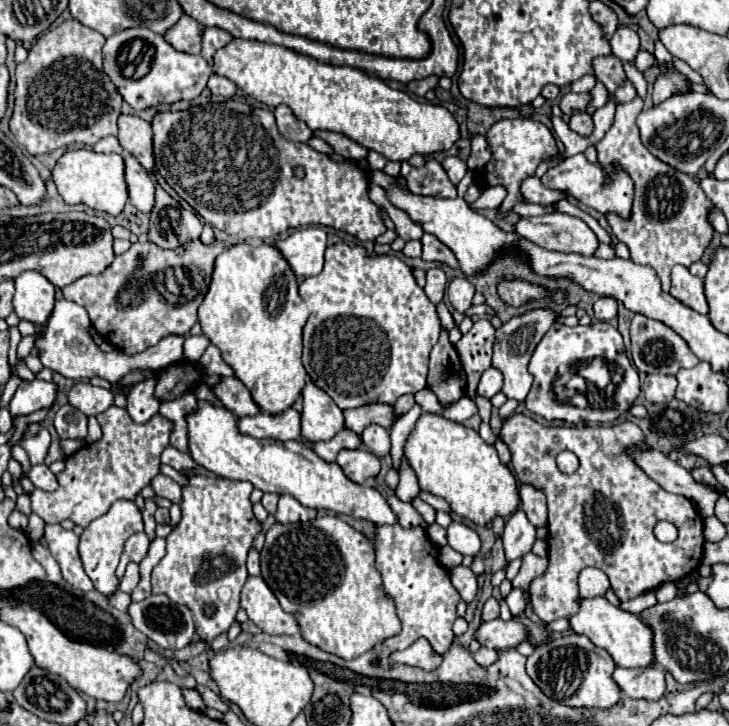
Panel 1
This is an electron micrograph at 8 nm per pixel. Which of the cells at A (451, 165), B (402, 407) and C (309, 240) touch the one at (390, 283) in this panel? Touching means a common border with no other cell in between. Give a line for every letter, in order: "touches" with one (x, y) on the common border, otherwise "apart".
A: apart
B: touches (402, 395)
C: touches (322, 267)

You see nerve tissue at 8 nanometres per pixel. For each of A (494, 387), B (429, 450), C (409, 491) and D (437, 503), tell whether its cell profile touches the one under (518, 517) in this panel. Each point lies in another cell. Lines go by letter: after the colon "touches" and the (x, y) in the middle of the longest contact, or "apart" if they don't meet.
A: apart
B: touches (514, 511)
C: apart
D: apart

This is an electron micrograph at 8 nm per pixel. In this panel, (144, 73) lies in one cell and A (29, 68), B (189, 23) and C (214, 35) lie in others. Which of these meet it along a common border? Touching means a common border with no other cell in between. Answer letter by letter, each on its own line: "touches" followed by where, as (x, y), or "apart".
A: touches (107, 73)
B: touches (178, 49)
C: touches (207, 61)

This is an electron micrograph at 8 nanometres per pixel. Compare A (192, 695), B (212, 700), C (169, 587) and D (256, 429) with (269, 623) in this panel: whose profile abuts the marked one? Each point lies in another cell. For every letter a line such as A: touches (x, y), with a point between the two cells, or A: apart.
A: apart
B: apart
C: touches (241, 591)
D: apart

